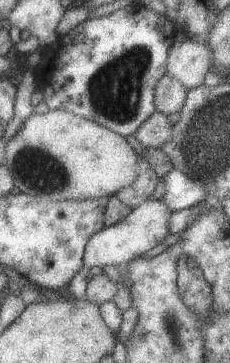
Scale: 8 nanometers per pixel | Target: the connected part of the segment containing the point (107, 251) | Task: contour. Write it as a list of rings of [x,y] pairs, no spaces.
[[[149,198],[131,209],[129,216],[114,224],[106,226],[97,232],[91,240],[84,256],[84,266],[89,268],[103,268],[103,266],[126,266],[131,260],[140,258],[155,246],[161,243],[170,233],[170,217],[172,209],[165,200]]]

